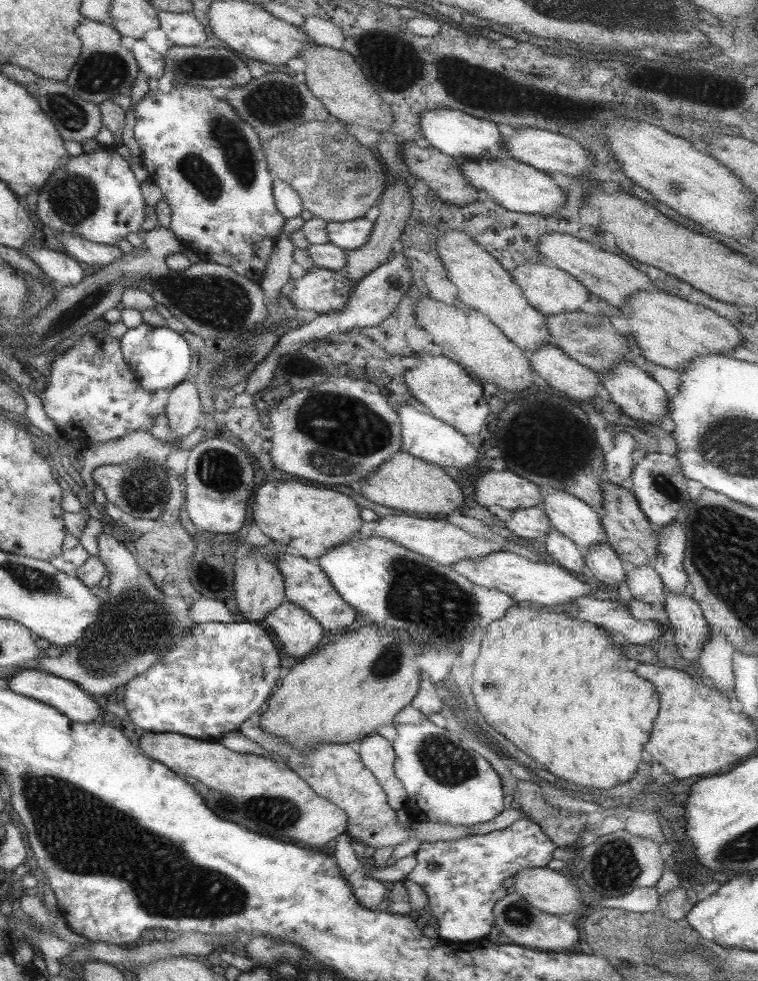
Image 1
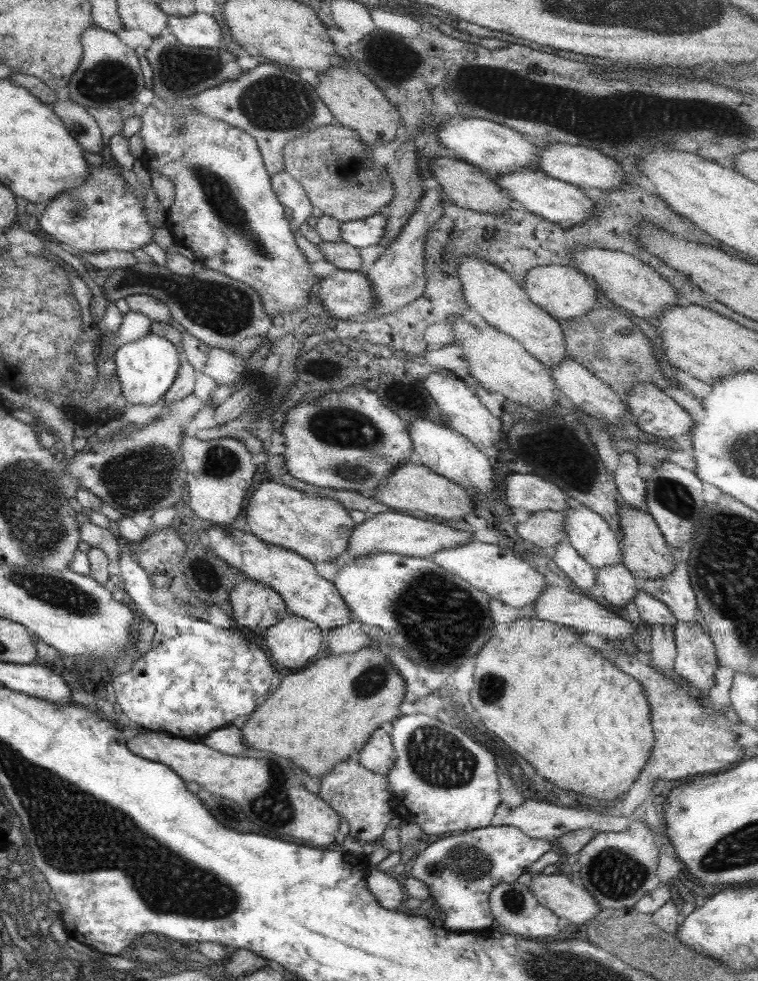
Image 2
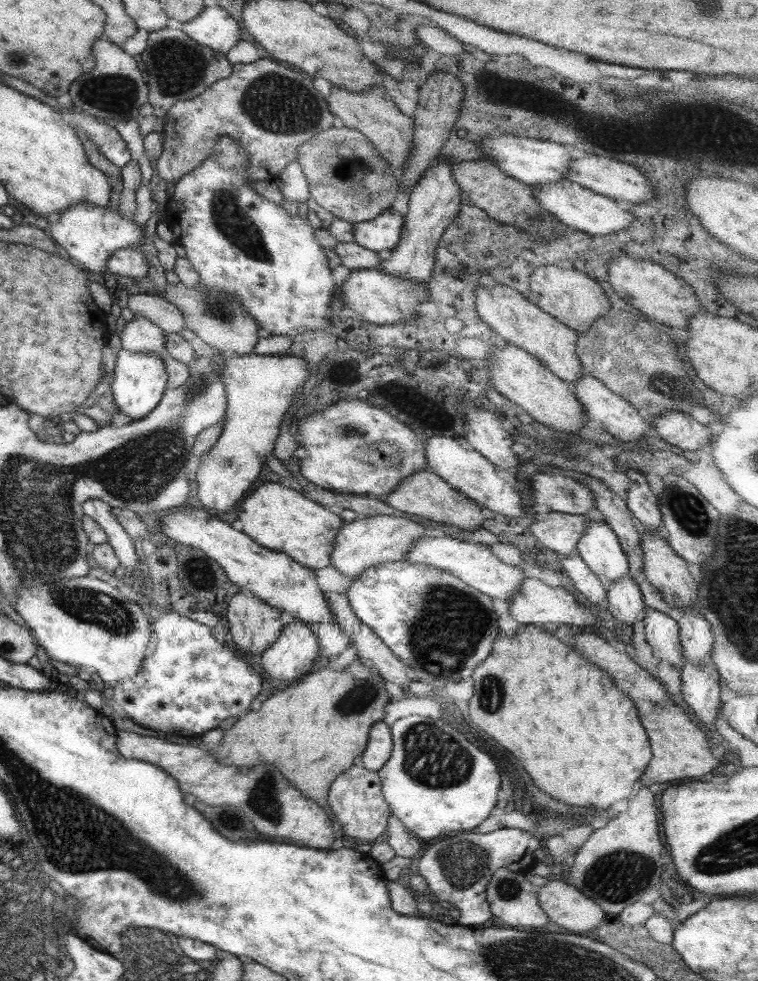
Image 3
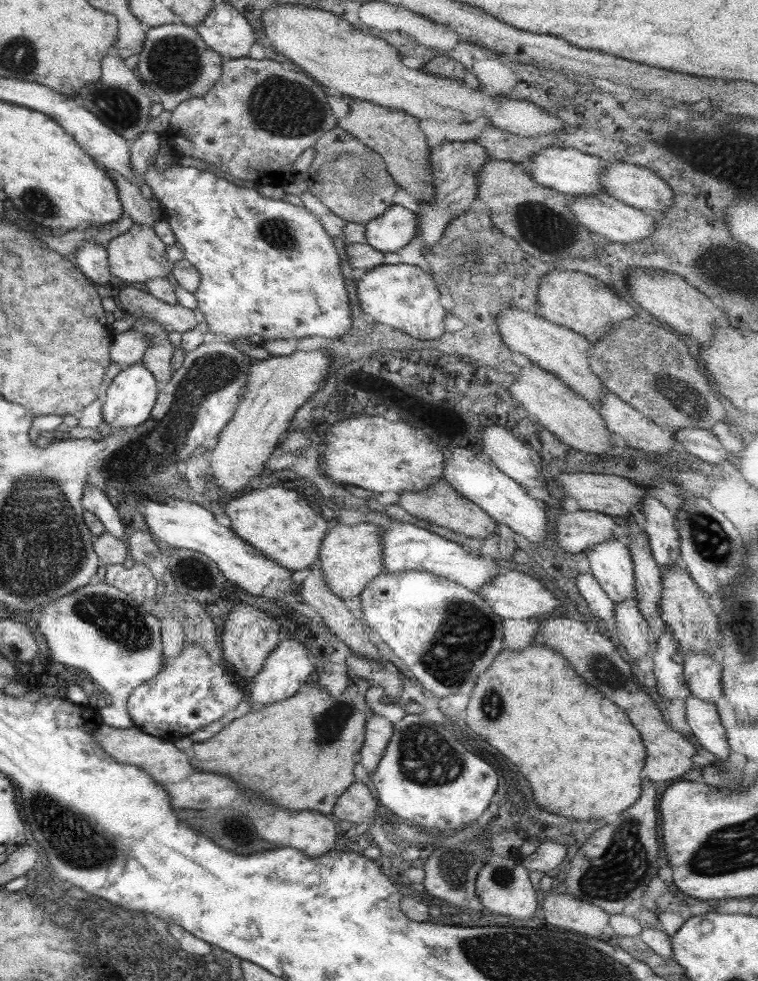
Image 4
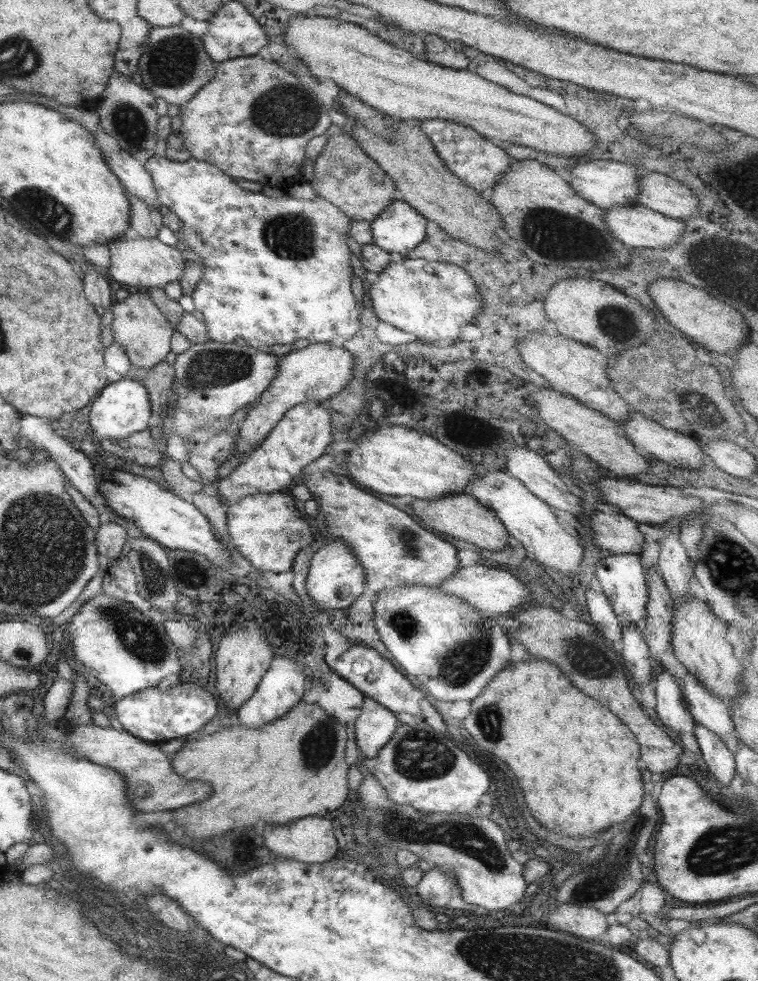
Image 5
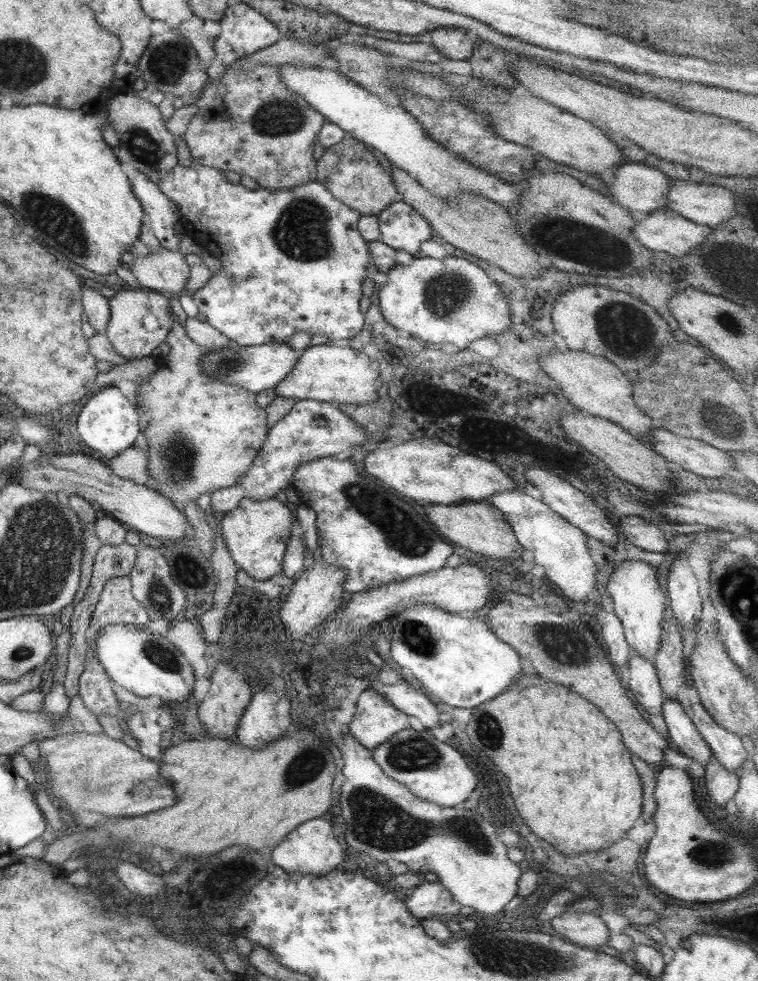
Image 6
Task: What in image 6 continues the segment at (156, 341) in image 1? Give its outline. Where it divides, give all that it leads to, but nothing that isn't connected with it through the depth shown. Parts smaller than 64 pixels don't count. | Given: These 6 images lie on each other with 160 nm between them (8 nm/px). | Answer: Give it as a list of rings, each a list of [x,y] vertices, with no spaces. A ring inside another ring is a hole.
[[[103,387],[93,392],[93,396],[82,406],[76,418],[76,431],[80,440],[90,450],[97,452],[102,461],[107,463],[114,456],[132,446],[139,434],[137,425],[136,405],[131,401],[129,394],[117,387]]]

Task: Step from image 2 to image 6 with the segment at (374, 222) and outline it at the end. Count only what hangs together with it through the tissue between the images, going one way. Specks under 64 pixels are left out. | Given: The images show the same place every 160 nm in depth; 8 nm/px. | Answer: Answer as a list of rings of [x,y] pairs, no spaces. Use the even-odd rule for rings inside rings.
[[[403,201],[390,203],[378,214],[378,230],[381,244],[392,248],[393,251],[403,251],[412,256],[419,253],[421,242],[425,243],[432,237],[432,228],[429,223]]]

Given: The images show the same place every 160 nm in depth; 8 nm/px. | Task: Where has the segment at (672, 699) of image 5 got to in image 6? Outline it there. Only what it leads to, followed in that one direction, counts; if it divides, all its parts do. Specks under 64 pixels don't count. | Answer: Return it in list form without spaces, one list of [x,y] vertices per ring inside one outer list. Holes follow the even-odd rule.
[[[666,697],[662,704],[661,715],[669,733],[670,745],[688,759],[691,758],[705,767],[712,752],[684,713],[679,702]]]

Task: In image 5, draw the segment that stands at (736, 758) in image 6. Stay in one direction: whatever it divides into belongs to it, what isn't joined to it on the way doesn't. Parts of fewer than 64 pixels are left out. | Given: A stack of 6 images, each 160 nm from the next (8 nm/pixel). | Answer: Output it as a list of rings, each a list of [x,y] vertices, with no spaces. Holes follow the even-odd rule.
[[[689,673],[685,675],[683,682],[679,682],[679,688],[692,720],[726,744],[725,738],[734,732],[734,726],[722,700],[707,692]]]

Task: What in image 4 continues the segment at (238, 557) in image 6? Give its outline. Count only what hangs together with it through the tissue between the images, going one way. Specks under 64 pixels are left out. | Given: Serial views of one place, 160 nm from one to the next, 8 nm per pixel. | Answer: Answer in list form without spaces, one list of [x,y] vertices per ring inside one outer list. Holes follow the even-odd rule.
[[[269,484],[259,491],[249,490],[248,494],[229,500],[224,513],[231,521],[230,529],[235,536],[291,573],[318,560],[321,539],[330,527],[321,510],[307,505],[307,497],[299,490],[285,489],[280,484]]]

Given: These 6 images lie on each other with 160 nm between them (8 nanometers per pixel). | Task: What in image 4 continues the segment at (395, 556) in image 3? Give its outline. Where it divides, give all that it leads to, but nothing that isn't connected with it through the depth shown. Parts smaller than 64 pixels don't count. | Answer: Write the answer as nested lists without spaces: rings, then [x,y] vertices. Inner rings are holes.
[[[336,522],[321,539],[318,550],[318,566],[325,586],[341,600],[361,594],[365,585],[382,573],[380,533],[383,528],[370,523],[342,526]]]

